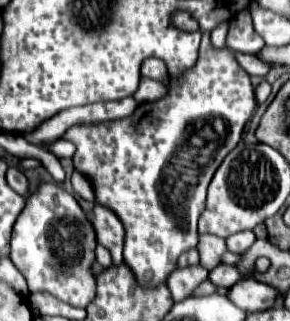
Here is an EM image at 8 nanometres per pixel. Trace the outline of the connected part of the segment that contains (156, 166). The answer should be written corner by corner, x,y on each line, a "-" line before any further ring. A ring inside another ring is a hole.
202,33
202,43
200,43
200,55
198,55
198,63
194,67
190,67
188,71
184,71
180,77
170,77
166,75
164,85
168,89
168,93
162,99
156,101
148,101
148,103
140,103
132,115
122,117
122,119
114,119
114,121
102,121
102,123
76,123
72,125
60,139
72,141
76,145
76,153
74,153
74,169
80,171
84,177
90,179
92,187
94,187
94,195
96,195
96,203
106,205
110,211
116,213
116,217
122,221
124,225
124,261
130,265
130,269
134,271
136,279
140,281
140,285
144,287
154,287
160,285
168,279
168,275
176,269
176,261
180,257
180,253
184,253
190,247
198,245
198,217
204,211
206,205
206,189
208,183
214,175
214,171
218,169
218,165
224,161
224,157
240,143
242,139
242,131
244,125
248,123
248,119
252,117
252,111
256,107
256,95
254,95
254,85
250,81
250,75
238,65
234,53
226,47
216,49
210,43
210,33

